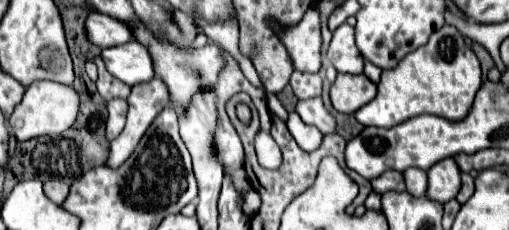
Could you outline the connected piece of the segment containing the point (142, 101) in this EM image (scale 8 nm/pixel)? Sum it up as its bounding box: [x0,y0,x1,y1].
[108,78,168,168]

